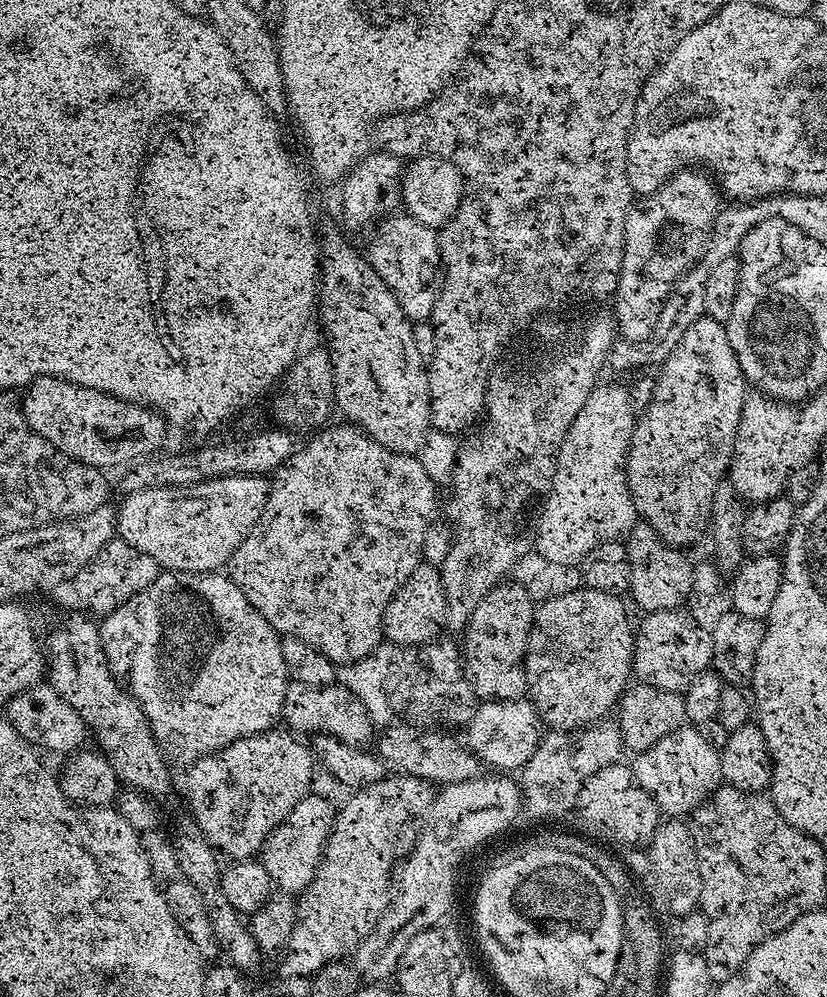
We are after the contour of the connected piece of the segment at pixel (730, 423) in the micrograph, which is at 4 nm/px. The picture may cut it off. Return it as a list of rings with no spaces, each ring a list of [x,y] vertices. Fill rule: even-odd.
[[[701,316],[695,320],[685,332],[680,333],[676,344],[672,348],[672,353],[664,359],[663,364],[659,365],[658,375],[655,377],[655,388],[653,398],[644,412],[639,413],[632,441],[628,447],[628,465],[626,474],[628,475],[628,489],[632,495],[632,501],[636,507],[639,519],[643,523],[649,524],[651,528],[667,543],[681,550],[687,549],[687,544],[692,544],[695,540],[705,539],[706,533],[710,528],[712,518],[712,495],[717,486],[725,479],[734,455],[734,438],[736,437],[736,427],[738,418],[742,416],[742,406],[746,395],[746,381],[742,374],[742,366],[738,366],[738,358],[734,354],[734,346],[730,346],[728,329],[721,321],[711,320],[709,316]]]

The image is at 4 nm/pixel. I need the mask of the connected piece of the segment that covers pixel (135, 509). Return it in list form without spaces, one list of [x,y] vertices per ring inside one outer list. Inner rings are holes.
[[[223,476],[190,486],[130,492],[118,504],[116,536],[150,554],[165,572],[220,572],[262,518],[269,487],[262,476]]]

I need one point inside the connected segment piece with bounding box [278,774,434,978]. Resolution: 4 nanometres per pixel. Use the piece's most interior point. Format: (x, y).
(350, 891)

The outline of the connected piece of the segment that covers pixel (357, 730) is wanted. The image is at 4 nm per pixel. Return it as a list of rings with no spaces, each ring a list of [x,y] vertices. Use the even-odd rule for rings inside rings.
[[[289,680],[288,689],[284,695],[284,711],[282,720],[293,733],[304,734],[300,732],[308,732],[307,734],[327,734],[336,736],[343,744],[355,744],[357,746],[368,746],[373,743],[374,725],[370,714],[366,710],[366,706],[362,706],[362,702],[358,702],[358,698],[354,698],[354,694],[350,694],[350,690],[346,690],[339,684],[331,684],[330,686],[306,686],[303,682],[297,680]]]

